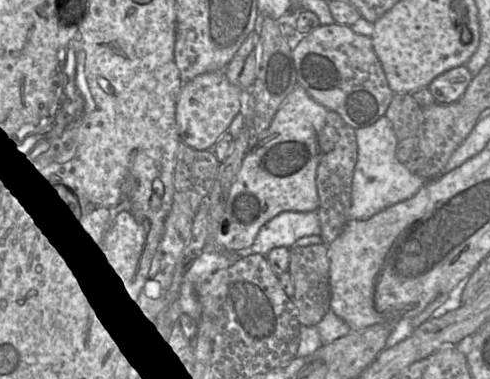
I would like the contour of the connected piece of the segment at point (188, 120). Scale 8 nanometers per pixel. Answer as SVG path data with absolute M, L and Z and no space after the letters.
M225 71L199 75L184 82L176 104L176 123L180 140L196 150L212 149L218 139L227 132L236 115L244 111L247 91L232 85Z

